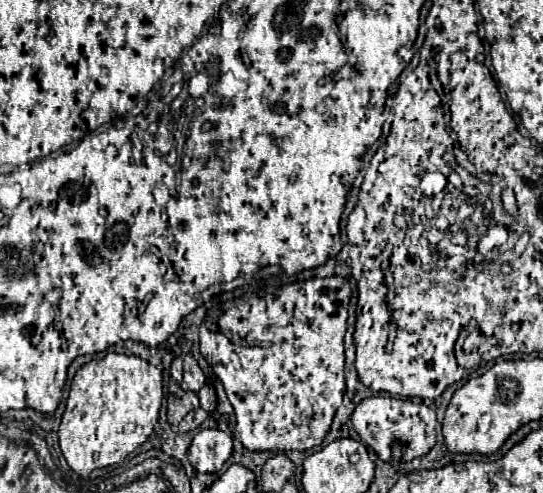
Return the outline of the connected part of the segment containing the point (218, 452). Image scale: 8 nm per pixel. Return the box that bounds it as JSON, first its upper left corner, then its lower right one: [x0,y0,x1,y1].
[189,430,233,472]

